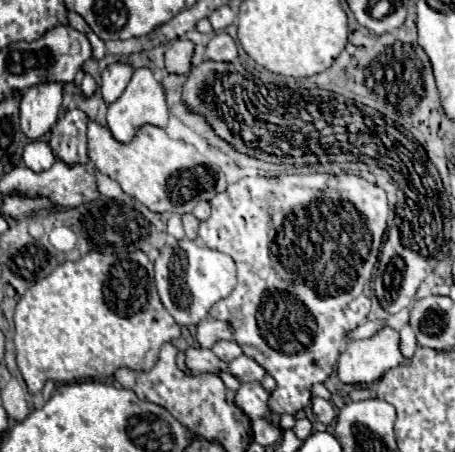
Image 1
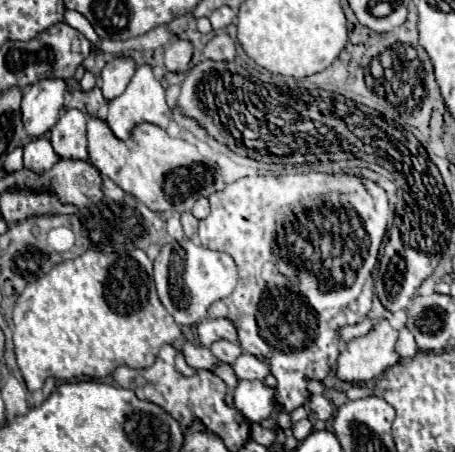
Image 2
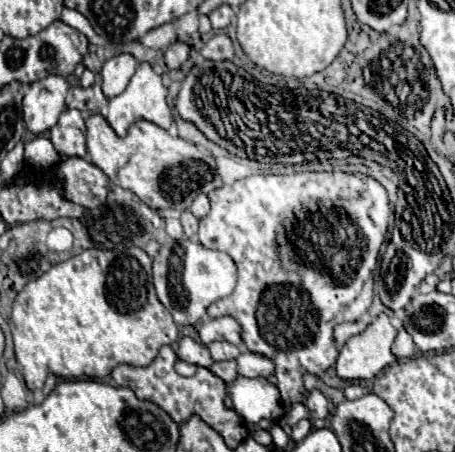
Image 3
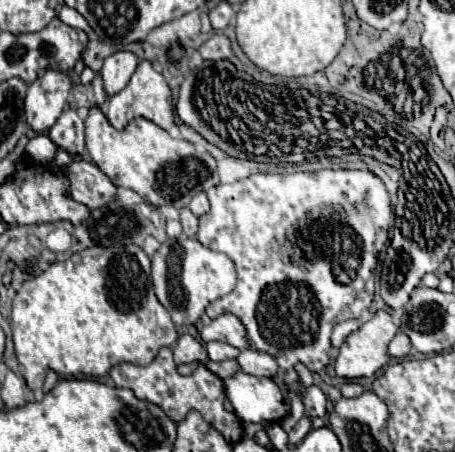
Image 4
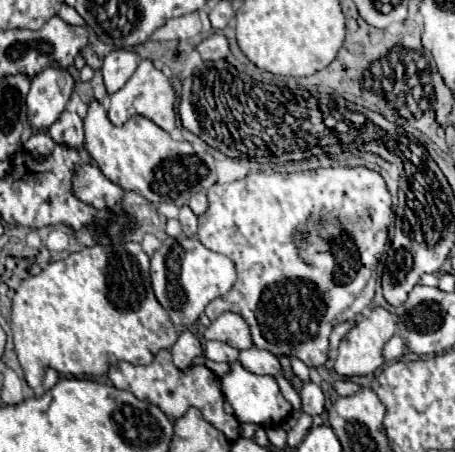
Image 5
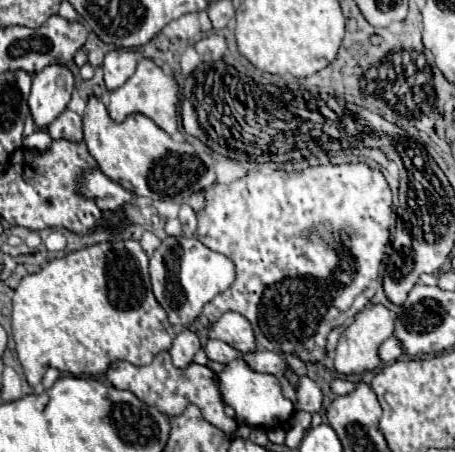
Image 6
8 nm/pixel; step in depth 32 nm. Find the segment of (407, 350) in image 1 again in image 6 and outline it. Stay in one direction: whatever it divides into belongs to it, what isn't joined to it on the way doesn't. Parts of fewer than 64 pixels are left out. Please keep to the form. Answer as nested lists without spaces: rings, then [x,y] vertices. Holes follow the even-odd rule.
[[[396,336],[388,338],[388,340],[380,346],[380,358],[382,358],[382,360],[394,360],[394,354],[396,354],[396,360],[404,354],[404,350],[400,348],[400,340],[396,340]]]

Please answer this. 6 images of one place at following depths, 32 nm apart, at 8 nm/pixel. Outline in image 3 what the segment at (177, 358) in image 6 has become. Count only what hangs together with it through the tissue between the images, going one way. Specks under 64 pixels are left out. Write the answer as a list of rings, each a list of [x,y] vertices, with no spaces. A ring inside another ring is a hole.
[[[182,338],[180,340],[180,346],[176,348],[176,354],[186,360],[188,364],[194,364],[194,366],[202,366],[202,368],[210,368],[212,366],[212,356],[208,352],[206,346],[194,342],[192,338]]]

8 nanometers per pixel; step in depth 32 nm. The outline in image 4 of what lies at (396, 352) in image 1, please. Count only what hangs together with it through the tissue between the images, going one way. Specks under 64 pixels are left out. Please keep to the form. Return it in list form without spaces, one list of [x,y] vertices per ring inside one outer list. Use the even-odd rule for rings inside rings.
[[[380,310],[372,316],[372,320],[368,320],[358,332],[350,334],[346,338],[346,342],[340,346],[340,354],[336,358],[336,374],[340,378],[372,378],[376,376],[376,372],[386,366],[392,356],[388,356],[388,344],[392,340],[392,336],[396,336],[398,328],[392,324],[392,318]]]

